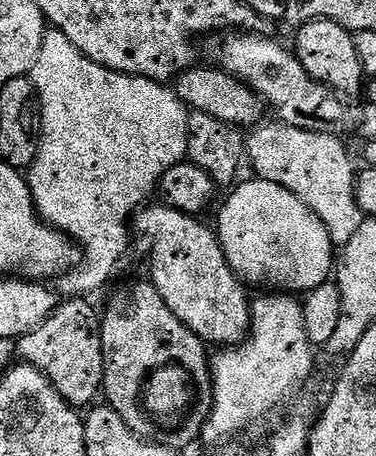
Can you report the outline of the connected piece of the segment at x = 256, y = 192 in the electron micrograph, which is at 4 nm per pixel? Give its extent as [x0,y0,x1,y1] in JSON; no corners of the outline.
[217,179,333,295]

